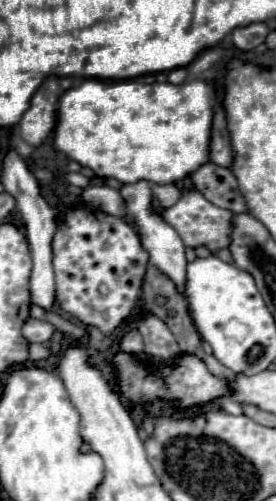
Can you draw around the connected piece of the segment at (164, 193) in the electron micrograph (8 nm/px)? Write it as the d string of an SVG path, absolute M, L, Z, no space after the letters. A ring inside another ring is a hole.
M152 184L152 192L158 198L162 208L170 208L170 206L174 206L178 202L178 188L174 184L166 184L166 186Z

